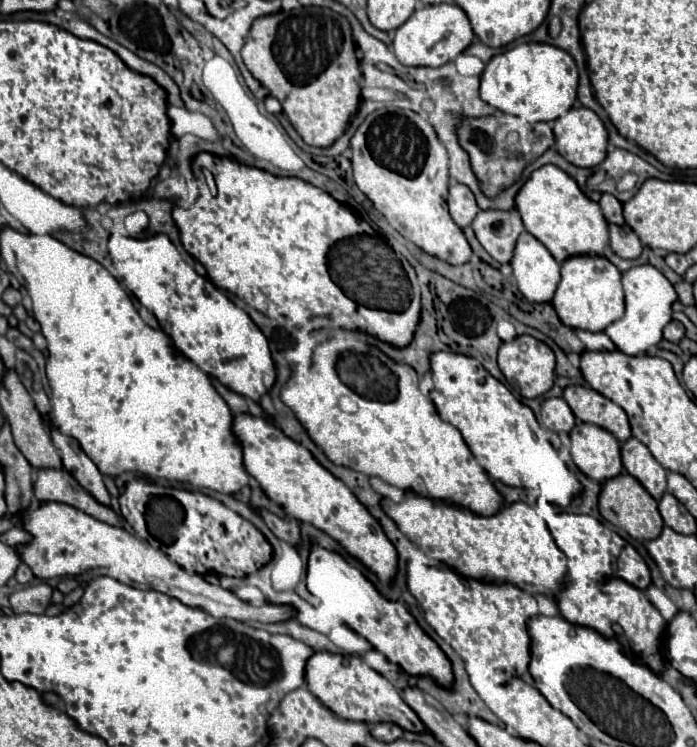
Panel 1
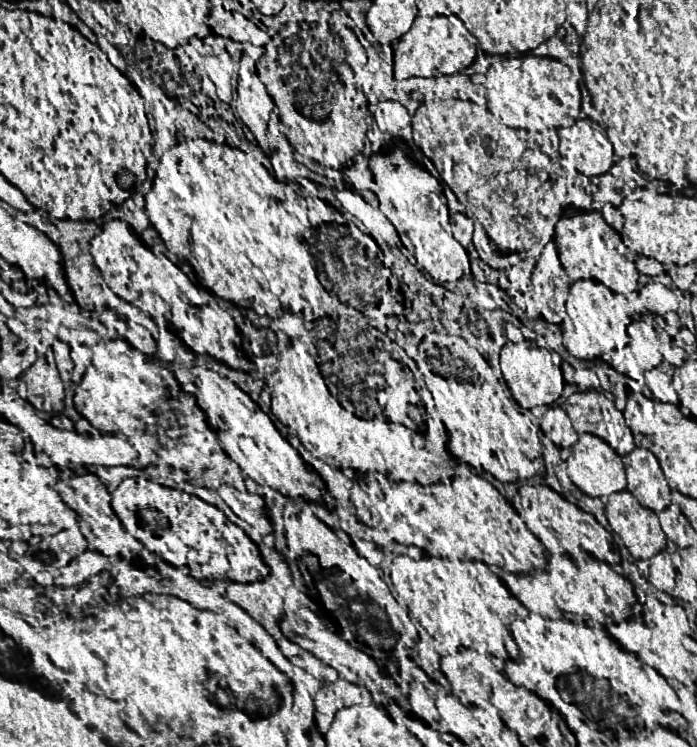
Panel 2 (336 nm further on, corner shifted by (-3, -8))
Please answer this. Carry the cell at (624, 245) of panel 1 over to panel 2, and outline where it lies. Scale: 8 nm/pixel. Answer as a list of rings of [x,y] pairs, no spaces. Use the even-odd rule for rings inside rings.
[[[636,256],[636,270],[642,274],[642,276],[648,276],[648,278],[656,278],[662,274],[662,266],[644,258],[644,256]]]

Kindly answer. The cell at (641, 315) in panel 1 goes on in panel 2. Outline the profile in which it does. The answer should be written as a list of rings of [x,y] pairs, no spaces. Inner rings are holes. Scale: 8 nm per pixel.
[[[630,324],[628,336],[630,344],[612,352],[612,366],[624,376],[642,380],[646,370],[662,364],[660,348],[670,344],[670,338],[652,324]]]

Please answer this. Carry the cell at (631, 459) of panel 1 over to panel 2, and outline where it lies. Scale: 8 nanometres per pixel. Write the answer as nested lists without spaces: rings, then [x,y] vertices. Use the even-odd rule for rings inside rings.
[[[634,448],[622,456],[628,486],[626,490],[636,502],[650,512],[660,512],[670,504],[670,486],[660,468],[658,458],[644,448]]]

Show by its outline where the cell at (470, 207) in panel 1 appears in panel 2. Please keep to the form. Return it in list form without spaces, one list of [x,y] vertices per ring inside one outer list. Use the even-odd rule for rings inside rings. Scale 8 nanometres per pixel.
[[[452,212],[450,222],[452,222],[452,234],[454,234],[454,238],[464,248],[468,248],[472,244],[472,234],[474,234],[474,222],[472,222],[472,218],[466,216],[466,214],[462,214],[462,212]]]

